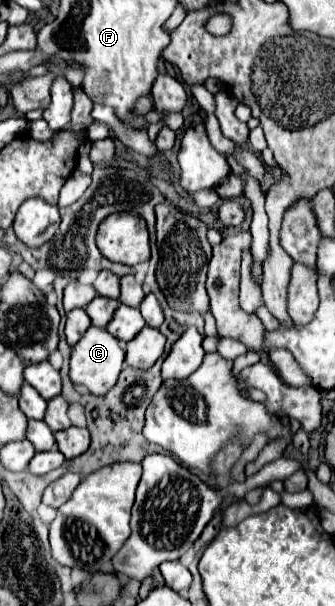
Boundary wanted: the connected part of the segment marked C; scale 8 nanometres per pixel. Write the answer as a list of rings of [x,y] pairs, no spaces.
[[[91,326],[85,332],[85,336],[73,346],[69,376],[71,376],[73,384],[85,386],[95,396],[103,396],[117,382],[117,376],[119,376],[119,372],[123,368],[123,358],[125,358],[125,348],[121,346],[121,342],[115,336],[111,336],[107,332],[107,328]]]

